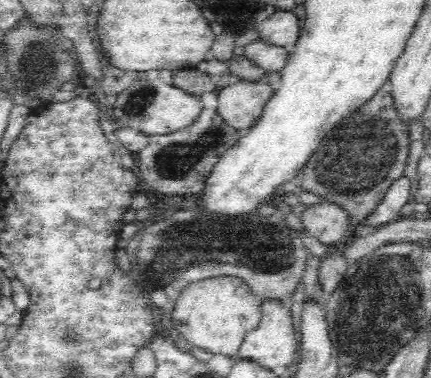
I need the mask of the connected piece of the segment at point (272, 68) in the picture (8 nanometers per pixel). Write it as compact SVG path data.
M256 40L244 45L243 56L252 61L258 68L265 70L266 74L279 73L285 65L289 51L289 48Z

